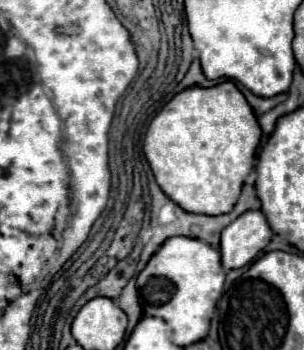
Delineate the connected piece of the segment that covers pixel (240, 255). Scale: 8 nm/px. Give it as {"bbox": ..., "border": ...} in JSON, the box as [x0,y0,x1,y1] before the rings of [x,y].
{"bbox":[220,211,272,271],"border":[[[246,211],[232,221],[220,239],[222,265],[226,271],[240,269],[256,259],[256,255],[270,243],[272,229],[262,211]]]}

